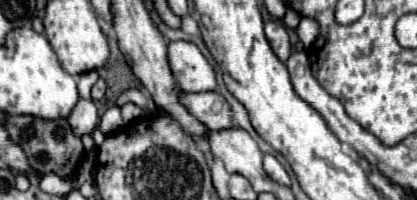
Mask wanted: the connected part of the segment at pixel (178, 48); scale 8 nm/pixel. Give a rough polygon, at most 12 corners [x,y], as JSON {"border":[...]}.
{"border":[[169,43],[183,91],[215,91],[215,71],[197,45]]}

